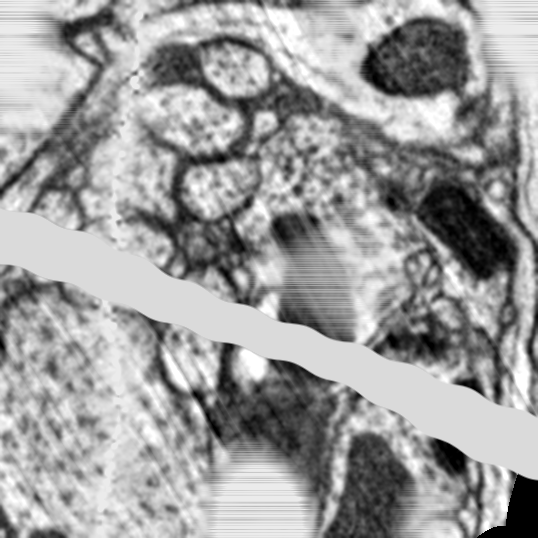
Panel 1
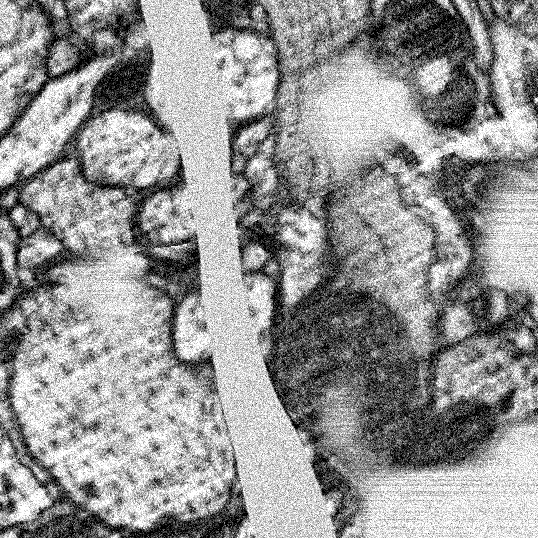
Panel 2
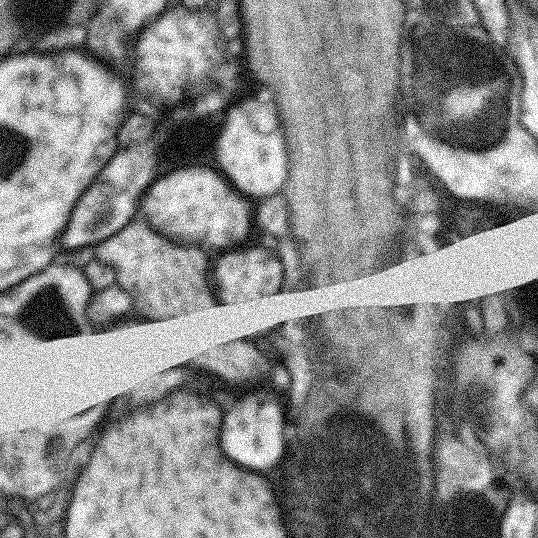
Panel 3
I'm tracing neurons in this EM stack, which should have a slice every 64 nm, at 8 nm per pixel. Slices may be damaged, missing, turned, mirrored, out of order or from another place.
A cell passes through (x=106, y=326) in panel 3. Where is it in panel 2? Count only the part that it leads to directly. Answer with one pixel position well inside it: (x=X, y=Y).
(x=43, y=246)

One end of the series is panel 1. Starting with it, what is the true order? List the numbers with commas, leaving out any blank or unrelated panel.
1, 2, 3

